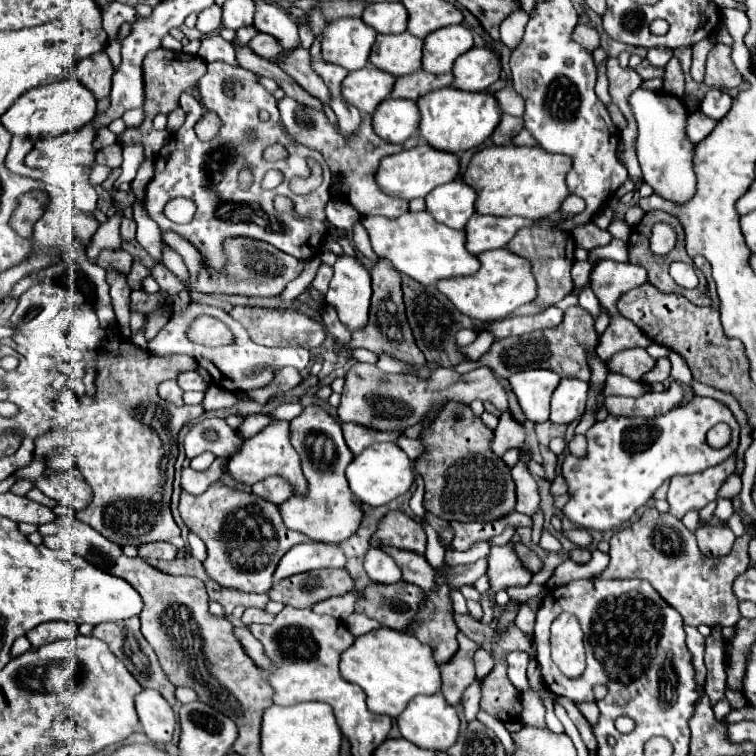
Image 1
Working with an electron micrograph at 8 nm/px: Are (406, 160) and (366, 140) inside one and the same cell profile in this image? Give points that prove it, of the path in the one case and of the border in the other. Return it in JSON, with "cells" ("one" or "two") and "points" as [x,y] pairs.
{"cells":"two","points":[[405,150],[391,156],[386,156],[381,161],[376,180],[386,194],[409,201]]}

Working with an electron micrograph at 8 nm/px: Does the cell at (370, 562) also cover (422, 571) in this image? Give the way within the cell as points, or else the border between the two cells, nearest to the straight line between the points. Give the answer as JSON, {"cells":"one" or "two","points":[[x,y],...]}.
{"cells":"two","points":[[383,548],[384,552],[387,552],[391,557],[393,557],[394,562],[396,562],[396,564],[399,567],[401,567],[404,581]]}

